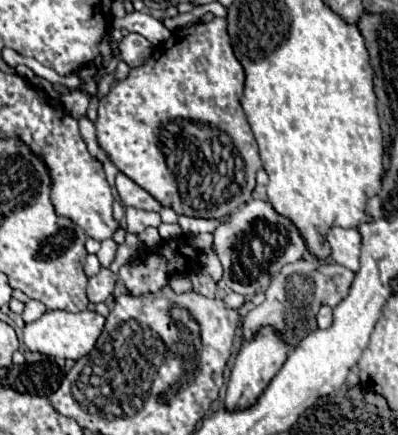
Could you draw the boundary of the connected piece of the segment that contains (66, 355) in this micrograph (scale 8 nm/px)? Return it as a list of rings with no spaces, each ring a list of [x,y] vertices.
[[[47,311],[37,321],[27,323],[23,329],[23,343],[29,351],[43,353],[49,358],[79,359],[87,355],[97,337],[101,335],[101,329],[105,325],[105,317],[97,315],[95,311],[81,311],[81,313],[69,313],[69,311]]]

